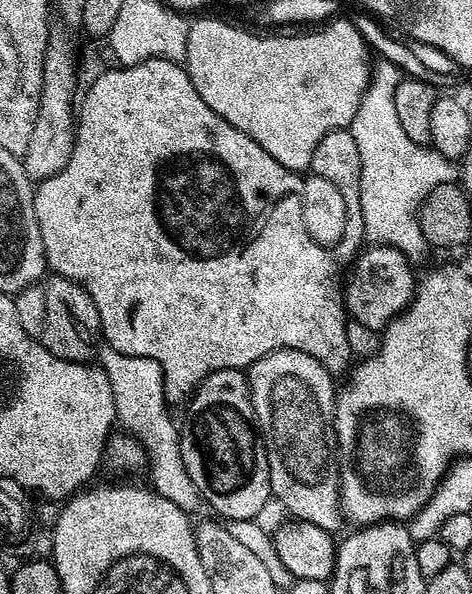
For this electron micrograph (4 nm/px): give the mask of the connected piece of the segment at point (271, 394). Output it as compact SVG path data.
M277 349L248 366L248 380L248 404L254 408L261 444L266 444L264 459L270 468L273 500L279 501L291 518L338 531L344 525L344 514L332 452L335 378L312 355L299 349Z

